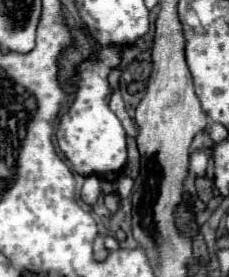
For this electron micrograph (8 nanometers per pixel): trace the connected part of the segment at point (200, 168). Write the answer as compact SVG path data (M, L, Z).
M195 151L191 155L191 171L197 177L205 177L205 171L207 171L207 155L203 151Z

